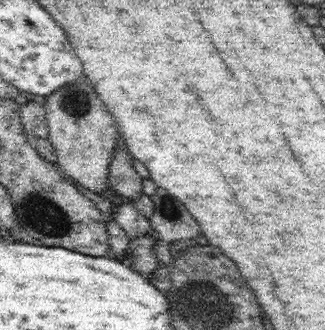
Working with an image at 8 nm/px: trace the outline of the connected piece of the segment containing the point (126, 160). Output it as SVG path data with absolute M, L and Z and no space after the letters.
M120 147L114 150L112 161L108 165L109 187L128 201L134 201L143 194L143 179L132 166L132 159L130 152Z

